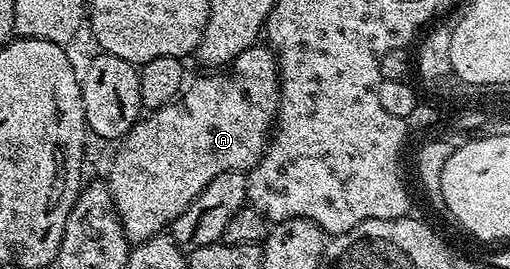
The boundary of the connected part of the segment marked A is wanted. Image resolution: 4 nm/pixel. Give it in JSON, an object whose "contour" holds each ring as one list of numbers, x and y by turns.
{"contour":[[264,44,252,45,250,49,243,51,243,55,237,57,229,72,233,73,226,77,199,78,193,86,190,84,180,94,178,100,142,116,116,146,117,154,113,157,107,184,121,226,130,242,140,243,164,234,173,221,179,219,179,215,183,215,187,207,191,207,199,191,203,191,203,187,207,187,207,183,211,183,215,175,248,171,265,153,281,102,277,54]]}

